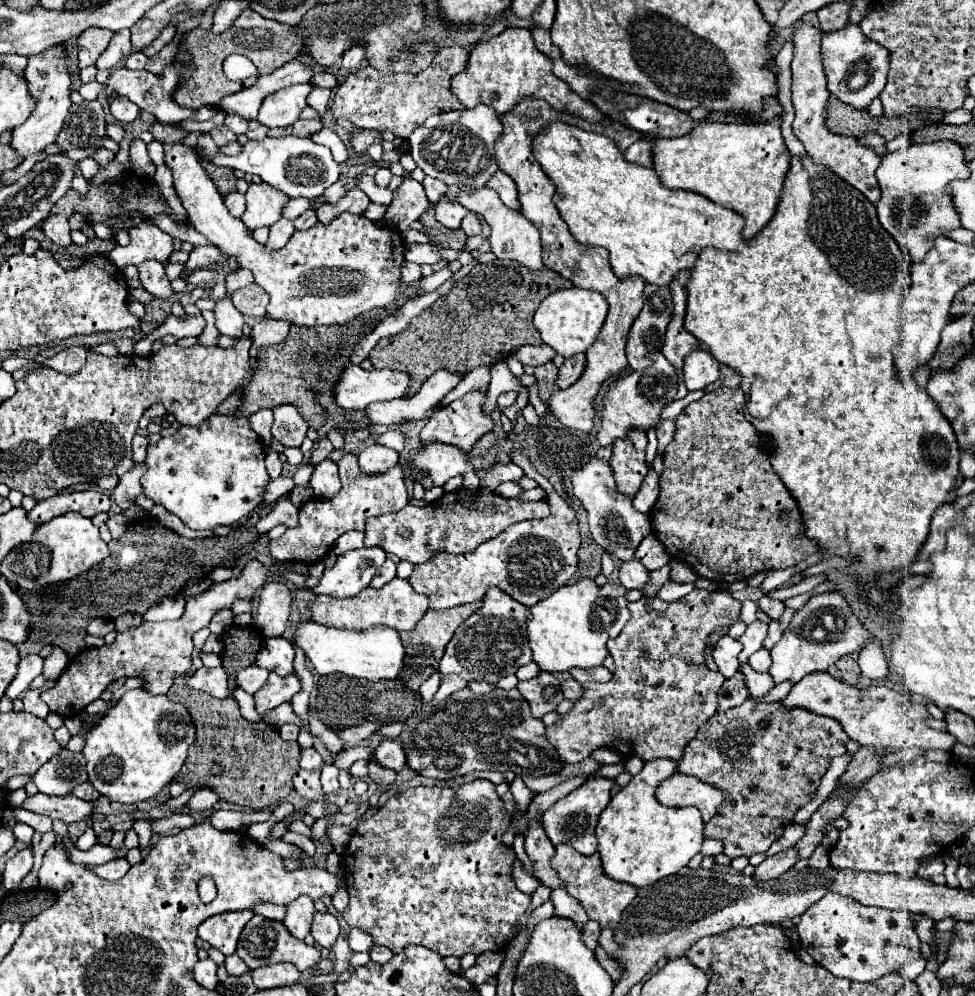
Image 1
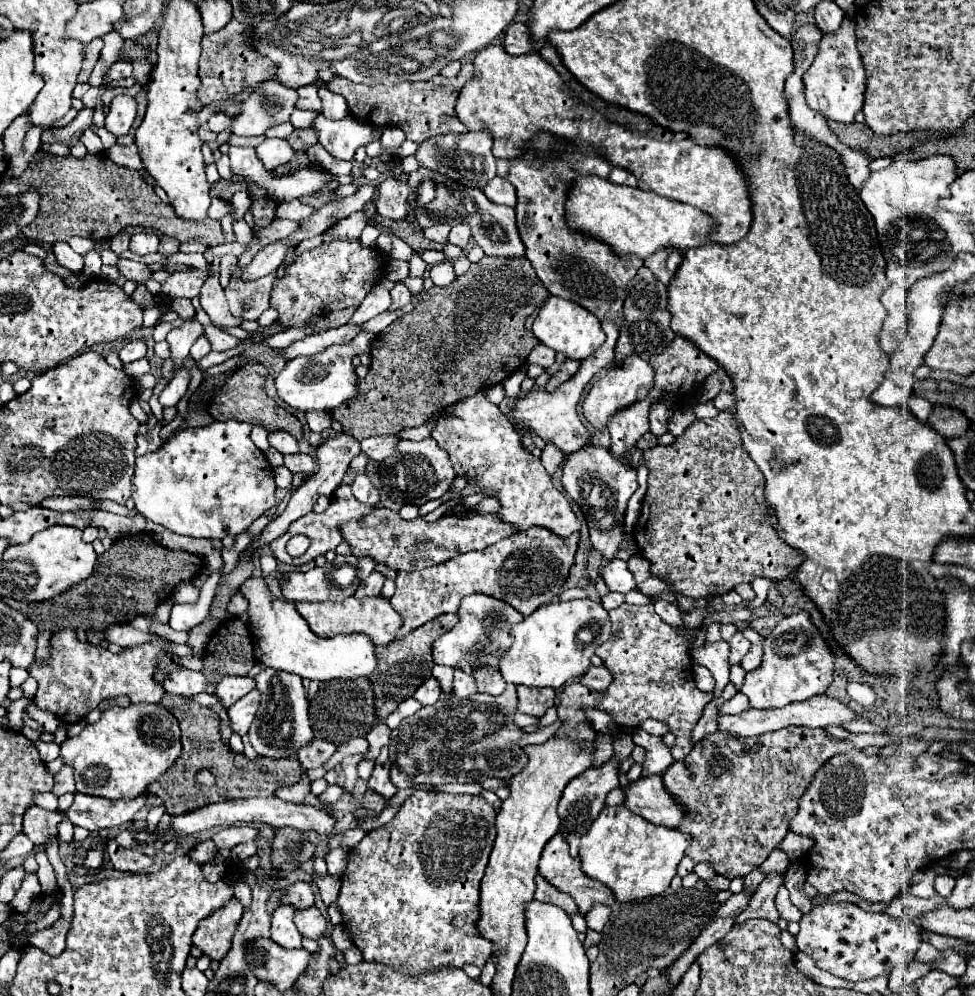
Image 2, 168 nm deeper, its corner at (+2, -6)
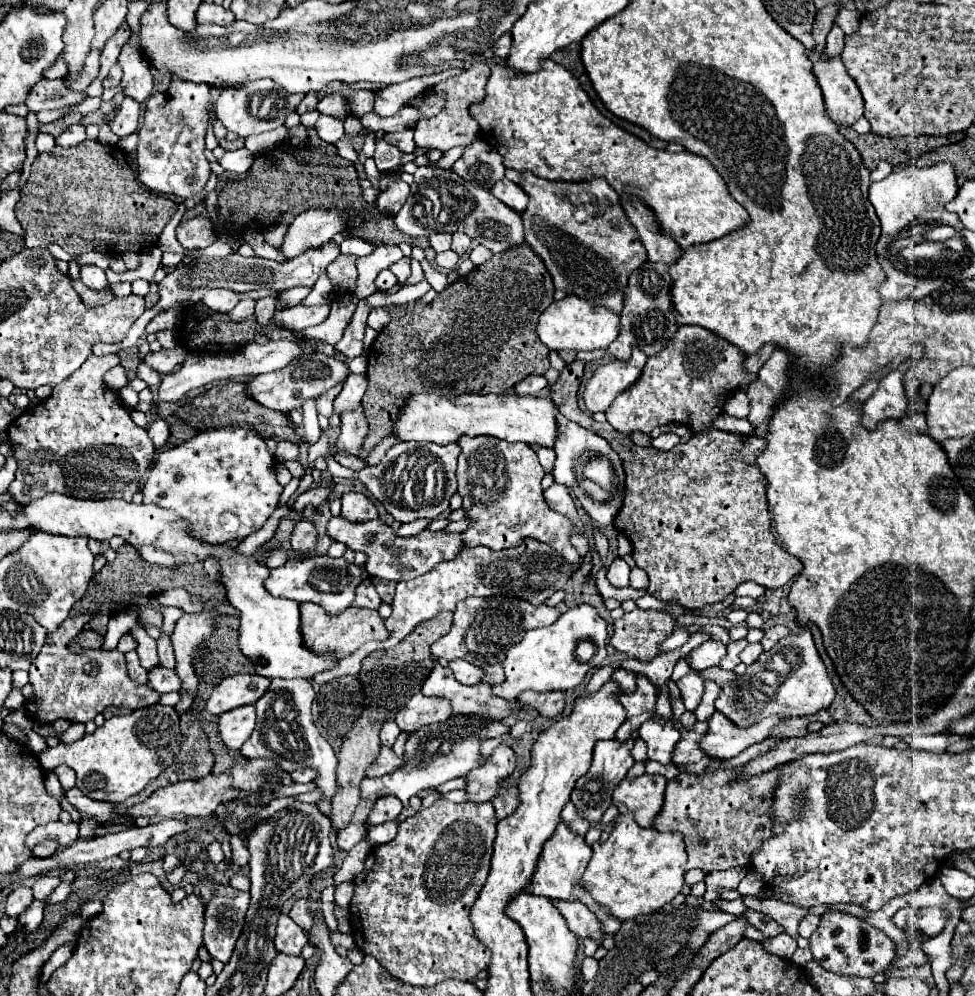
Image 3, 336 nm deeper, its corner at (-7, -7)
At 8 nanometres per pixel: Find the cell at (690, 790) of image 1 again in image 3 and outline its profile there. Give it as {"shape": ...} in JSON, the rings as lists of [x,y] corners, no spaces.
{"shape":[[[642,774],[634,780],[624,778],[618,784],[618,790],[614,790],[614,804],[620,814],[632,814],[640,826],[652,828],[664,806],[666,782],[668,780],[660,774]]]}

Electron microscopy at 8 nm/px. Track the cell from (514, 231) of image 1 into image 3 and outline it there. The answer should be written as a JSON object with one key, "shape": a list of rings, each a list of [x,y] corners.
{"shape":[[[428,166],[418,168],[414,172],[414,184],[410,188],[412,192],[404,208],[394,218],[398,230],[408,236],[430,236],[432,232],[462,232],[482,246],[490,248],[490,252],[494,254],[526,242],[522,220],[516,210],[494,198],[492,192],[466,184],[450,170]]]}

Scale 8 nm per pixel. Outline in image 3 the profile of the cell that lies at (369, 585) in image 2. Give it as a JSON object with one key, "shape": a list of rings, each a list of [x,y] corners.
{"shape":[[[368,578],[366,582],[362,582],[362,586],[358,586],[358,592],[356,592],[356,600],[352,602],[352,606],[358,606],[358,608],[378,608],[382,604],[372,580]]]}

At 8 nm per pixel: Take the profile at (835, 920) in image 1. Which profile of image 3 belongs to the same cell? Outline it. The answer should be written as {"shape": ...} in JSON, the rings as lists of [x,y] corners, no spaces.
{"shape":[[[848,912],[824,914],[820,918],[818,928],[810,936],[810,950],[814,954],[814,960],[824,970],[858,978],[874,978],[896,960],[896,942],[888,938],[882,930],[870,926],[866,920]]]}

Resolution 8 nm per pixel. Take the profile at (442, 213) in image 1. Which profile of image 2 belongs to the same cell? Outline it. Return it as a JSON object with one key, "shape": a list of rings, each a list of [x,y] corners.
{"shape":[[[437,223],[437,225],[431,225],[429,229],[425,229],[423,235],[425,235],[427,239],[431,239],[431,241],[437,241],[437,243],[445,245],[445,243],[447,243],[447,235],[449,235],[449,229],[451,229],[451,225],[447,225],[447,223]]]}

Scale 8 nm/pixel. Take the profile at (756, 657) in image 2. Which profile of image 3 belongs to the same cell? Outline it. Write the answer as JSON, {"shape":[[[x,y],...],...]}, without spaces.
{"shape":[[[748,644],[746,648],[744,648],[744,652],[740,654],[740,658],[742,658],[742,662],[744,664],[754,664],[756,660],[758,660],[758,656],[762,654],[762,644]]]}

